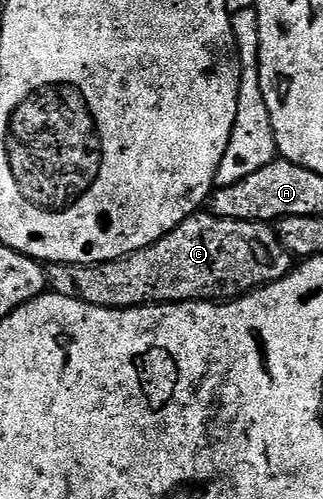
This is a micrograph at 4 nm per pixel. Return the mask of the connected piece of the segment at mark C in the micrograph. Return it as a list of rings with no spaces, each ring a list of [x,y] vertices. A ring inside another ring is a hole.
[[[199,212],[197,214],[191,214],[189,218],[185,218],[179,226],[172,228],[172,232],[168,232],[160,240],[156,240],[136,252],[128,252],[116,260],[97,262],[91,266],[76,264],[75,262],[56,262],[47,265],[45,272],[49,289],[55,294],[68,296],[72,300],[80,300],[81,302],[87,302],[100,308],[126,310],[129,306],[157,306],[164,302],[222,302],[223,300],[233,300],[250,293],[251,290],[258,290],[261,286],[267,286],[273,282],[280,281],[285,274],[290,273],[291,269],[292,255],[288,252],[288,248],[284,248],[284,244],[280,244],[277,229],[273,225],[264,222],[241,222],[240,220],[232,220],[231,218],[218,218],[215,214],[209,212]]]

